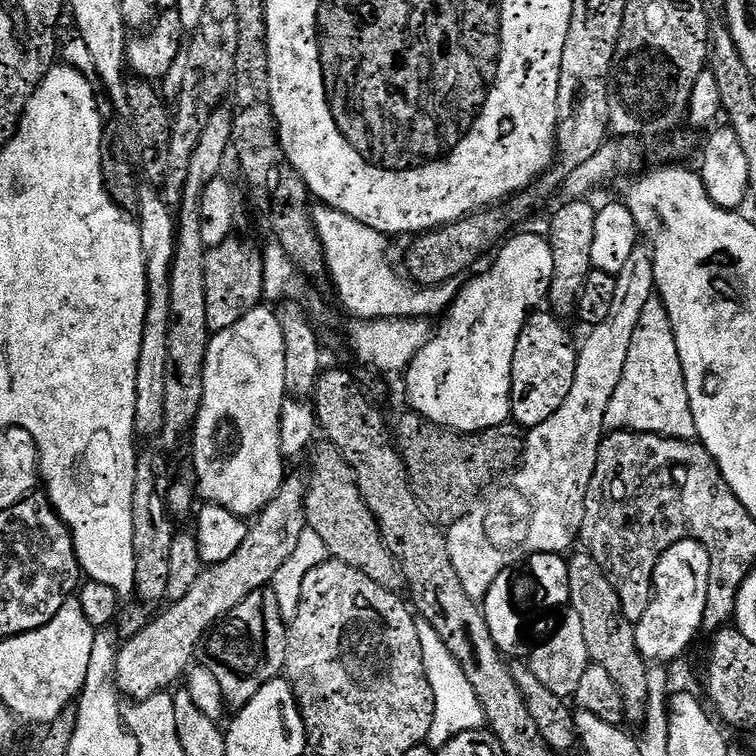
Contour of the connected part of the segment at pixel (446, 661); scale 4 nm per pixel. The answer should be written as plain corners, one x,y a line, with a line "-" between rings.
425,619
416,620
419,646
422,651
423,669
434,694
434,722
430,726
430,734
426,744
438,750
446,742
450,742
459,732
475,732
485,727
484,711
478,702
478,694
474,694
474,686
466,682
466,674
458,666
457,660
450,654
449,648
439,638
438,632

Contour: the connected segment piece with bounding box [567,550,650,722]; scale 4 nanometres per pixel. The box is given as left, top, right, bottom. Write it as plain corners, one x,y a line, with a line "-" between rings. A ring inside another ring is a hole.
573,551
567,557
570,607
578,610
578,618
582,618
582,635
586,638
589,661
610,670
610,678
614,678
618,690
622,690
625,721
643,721
648,709
649,661
638,650
633,621
622,614
622,602
618,602
618,594
614,586
610,586
610,578
606,578
602,566
598,566
588,551
579,551

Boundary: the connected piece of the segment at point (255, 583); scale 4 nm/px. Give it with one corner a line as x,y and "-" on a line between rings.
289,475
278,490
276,497
255,517
254,523
249,527
246,534
246,542
242,542
242,546
238,546
238,551
231,558
226,558
226,562
207,565
184,598
169,603
167,605
168,609
161,616
160,613
153,615
152,621
141,633
127,640
116,656
115,683
117,689
125,697
126,695
129,696
127,698
129,701
148,699
152,695
158,695
171,689
171,684
180,675
181,679
189,671
194,660
192,655
195,652
197,655
204,637
219,624
220,619
230,610
234,610
234,606
238,606
238,602
242,602
242,598
246,598
254,590
271,585
274,574
278,574
278,570
282,570
282,562
286,562
286,558
290,558
290,554
294,554
300,536
306,527
304,519
305,489
306,480
303,475

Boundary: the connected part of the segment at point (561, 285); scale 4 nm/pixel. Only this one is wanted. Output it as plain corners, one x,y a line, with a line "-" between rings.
585,198
561,203
559,205
561,208
552,216
552,225
549,226
548,232
546,231
548,245
554,254
554,276
550,282
547,303
550,305
551,311
561,318
568,318
568,315
571,317
575,313
582,286
588,275
594,270
591,262
591,246
594,245
595,218
598,208
590,201
591,199

